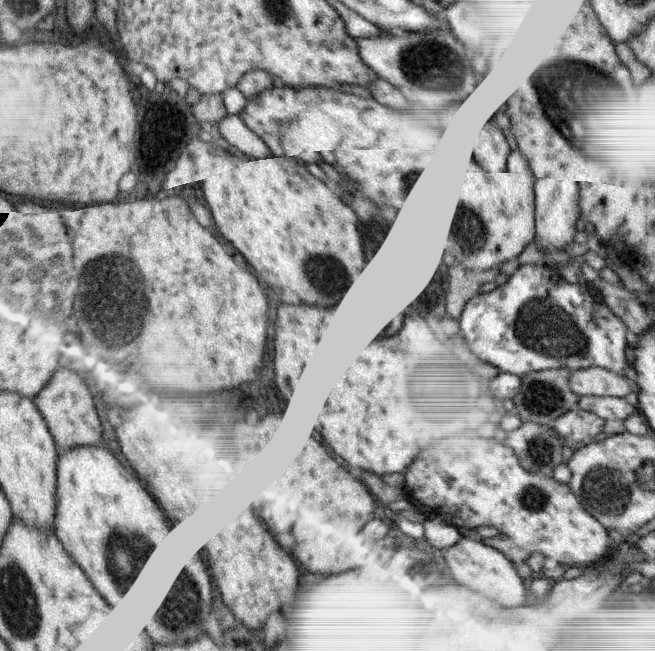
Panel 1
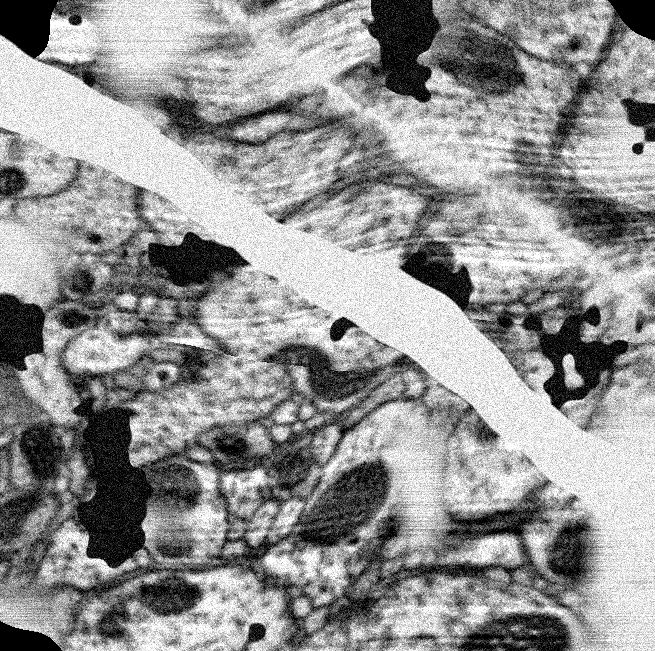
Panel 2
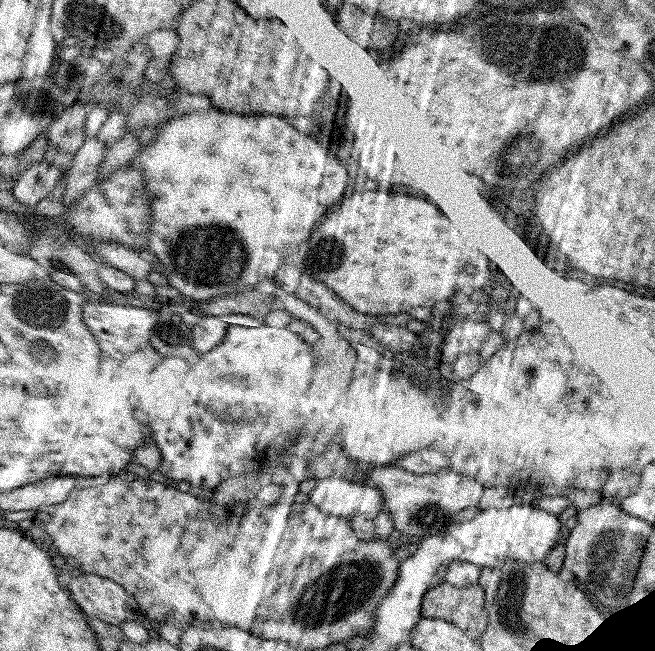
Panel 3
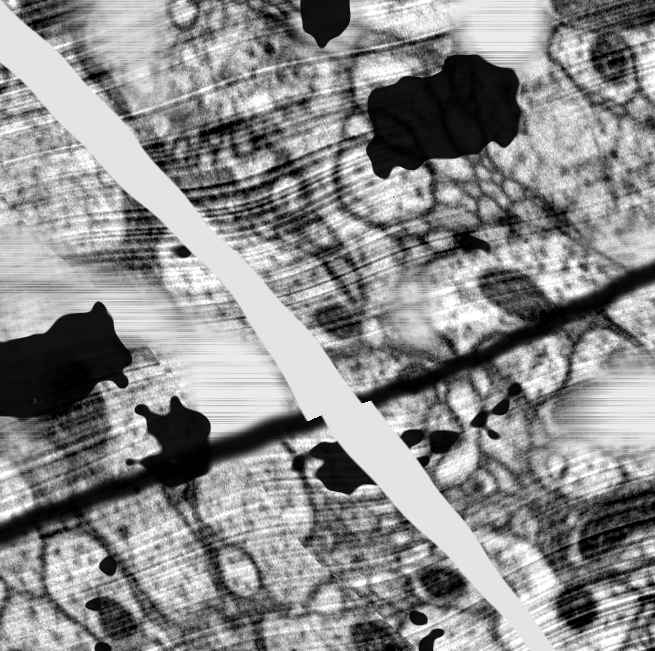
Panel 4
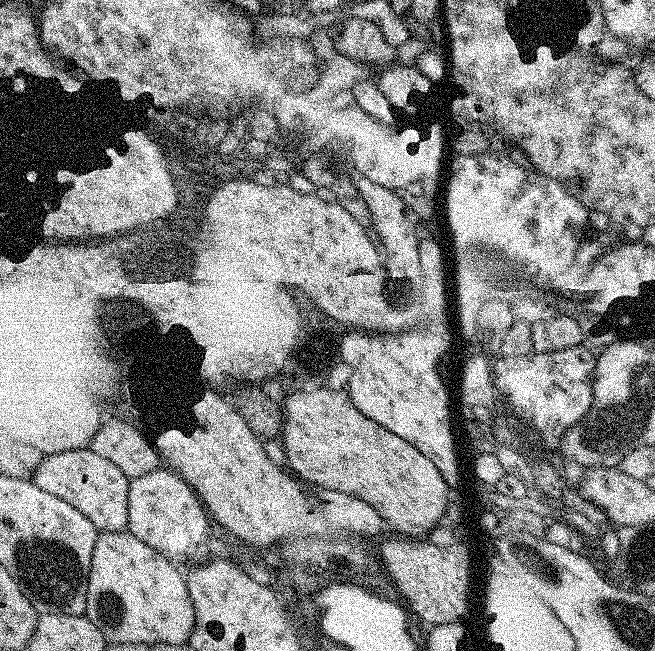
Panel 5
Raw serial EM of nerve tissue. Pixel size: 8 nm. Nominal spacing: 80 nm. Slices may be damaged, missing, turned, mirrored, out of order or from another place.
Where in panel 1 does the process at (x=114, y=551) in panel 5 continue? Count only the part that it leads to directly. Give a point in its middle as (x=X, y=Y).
(x=35, y=598)

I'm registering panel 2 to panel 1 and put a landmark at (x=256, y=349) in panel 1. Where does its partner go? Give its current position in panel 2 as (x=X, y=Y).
(x=402, y=162)

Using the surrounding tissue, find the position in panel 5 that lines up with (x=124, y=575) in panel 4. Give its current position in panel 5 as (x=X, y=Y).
(x=207, y=516)

